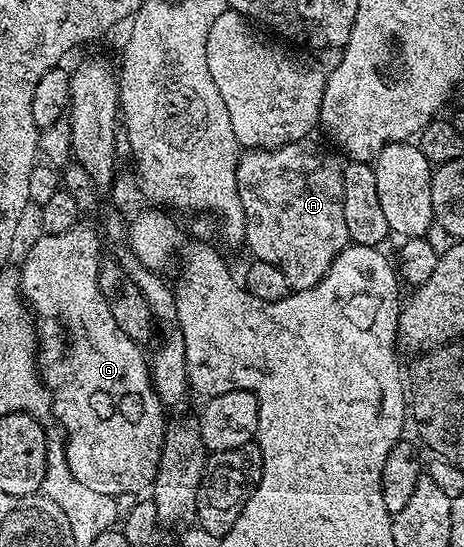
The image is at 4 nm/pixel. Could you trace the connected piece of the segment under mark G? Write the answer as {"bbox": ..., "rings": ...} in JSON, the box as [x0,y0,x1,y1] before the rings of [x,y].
{"bbox":[18,222,166,498],"rings":[[[77,222],[74,227],[69,232],[63,232],[62,234],[40,234],[40,237],[32,244],[32,249],[24,256],[24,265],[21,268],[18,268],[18,275],[20,278],[20,295],[23,296],[25,305],[30,309],[31,315],[35,317],[34,323],[38,329],[38,373],[39,379],[42,381],[43,387],[46,389],[47,395],[48,392],[52,395],[50,397],[50,412],[51,415],[56,415],[56,420],[58,423],[64,427],[64,432],[62,432],[62,439],[64,441],[64,452],[66,454],[66,461],[69,463],[70,470],[77,482],[81,483],[83,486],[86,486],[87,489],[94,490],[95,493],[106,494],[113,496],[115,498],[128,498],[133,494],[131,492],[140,492],[143,490],[151,489],[154,478],[158,474],[158,462],[160,461],[160,455],[162,454],[162,442],[164,441],[164,434],[166,431],[166,419],[164,420],[164,415],[166,415],[166,410],[161,404],[158,394],[154,390],[152,385],[152,374],[150,371],[150,360],[146,355],[146,352],[143,352],[141,345],[137,341],[132,340],[126,334],[122,334],[122,330],[118,327],[118,322],[114,322],[114,314],[110,314],[110,306],[106,306],[106,298],[102,298],[102,290],[98,286],[98,278],[100,277],[100,265],[102,263],[102,255],[100,256],[100,240],[102,244],[102,236],[99,231],[96,232],[91,228],[90,225],[84,224],[84,222]]]}

